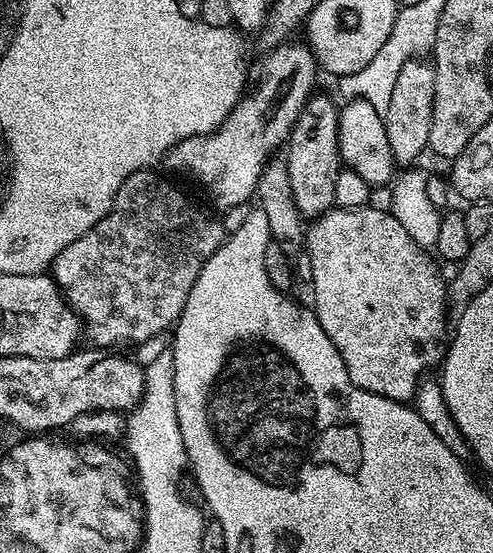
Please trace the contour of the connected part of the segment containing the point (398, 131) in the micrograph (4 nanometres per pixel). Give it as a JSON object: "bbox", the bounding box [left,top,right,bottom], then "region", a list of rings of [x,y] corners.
{"bbox":[383,60,435,167],"region":[[[411,60],[402,67],[397,83],[393,86],[389,109],[383,114],[385,135],[389,139],[389,151],[393,151],[396,166],[411,167],[422,153],[428,152],[429,123],[433,119],[433,87],[435,66],[430,60]]]}

